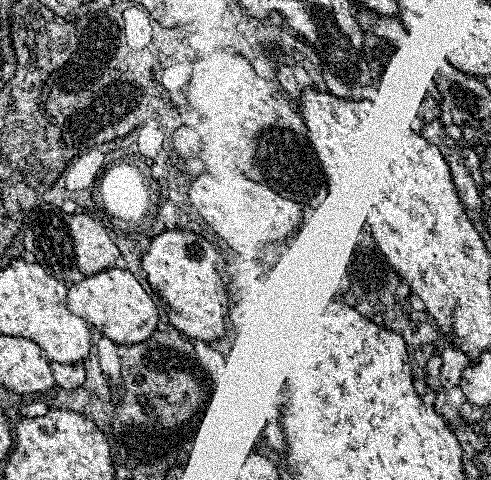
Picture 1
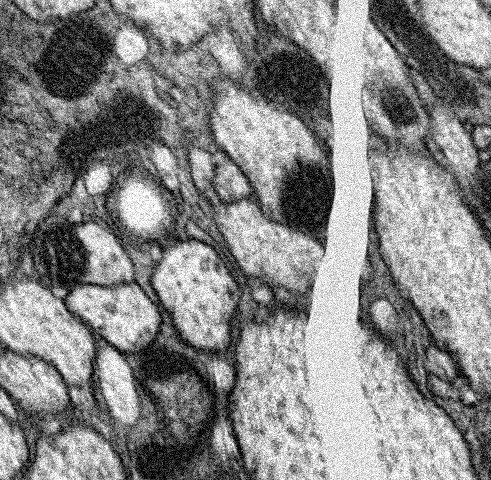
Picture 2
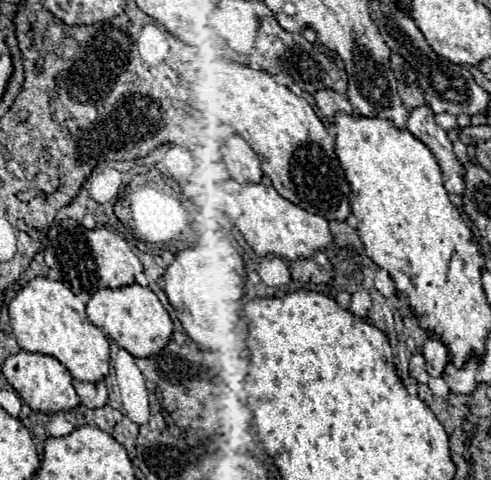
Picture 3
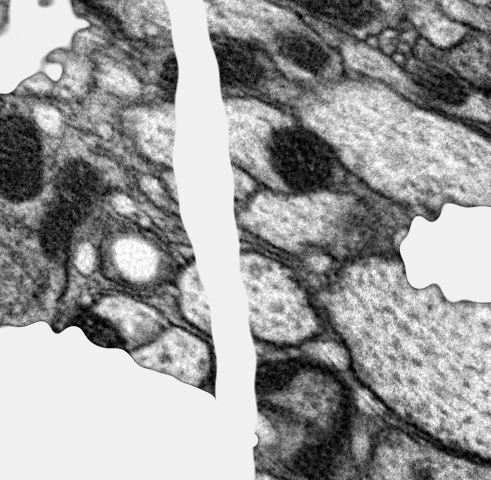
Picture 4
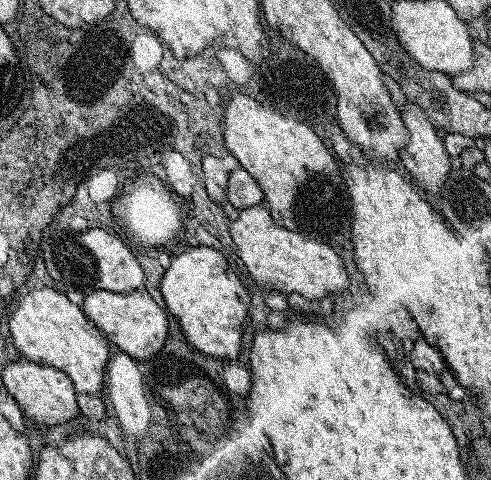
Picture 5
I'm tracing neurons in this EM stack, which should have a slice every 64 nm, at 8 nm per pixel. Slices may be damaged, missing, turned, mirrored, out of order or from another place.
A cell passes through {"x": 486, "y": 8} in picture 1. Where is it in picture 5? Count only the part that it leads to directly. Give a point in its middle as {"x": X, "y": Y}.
{"x": 428, "y": 30}

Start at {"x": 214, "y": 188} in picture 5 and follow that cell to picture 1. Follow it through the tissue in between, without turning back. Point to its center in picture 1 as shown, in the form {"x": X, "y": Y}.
{"x": 187, "y": 142}

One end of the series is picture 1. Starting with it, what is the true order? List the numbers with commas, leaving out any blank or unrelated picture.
1, 3, 4, 2, 5

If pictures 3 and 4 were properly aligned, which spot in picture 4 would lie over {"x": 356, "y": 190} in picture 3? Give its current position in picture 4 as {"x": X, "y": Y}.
{"x": 334, "y": 147}

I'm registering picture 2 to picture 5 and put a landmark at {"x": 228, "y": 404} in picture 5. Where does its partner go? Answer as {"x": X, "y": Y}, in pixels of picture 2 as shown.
{"x": 213, "y": 399}

